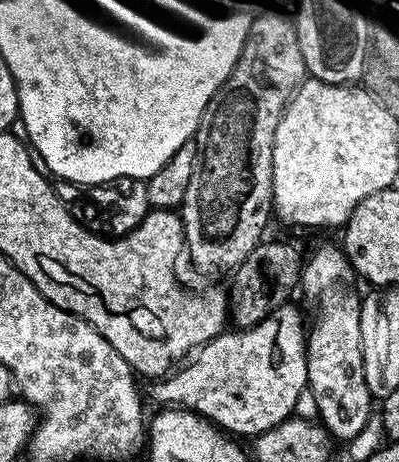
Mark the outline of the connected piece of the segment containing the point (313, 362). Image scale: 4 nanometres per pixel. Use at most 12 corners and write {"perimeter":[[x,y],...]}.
{"perimeter":[[337,244],[305,258],[306,379],[348,443],[368,423],[360,293]]}

